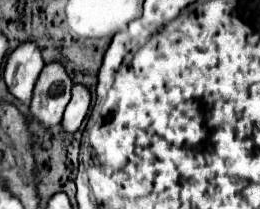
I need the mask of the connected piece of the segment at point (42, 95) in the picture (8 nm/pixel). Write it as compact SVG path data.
M47 62L37 78L31 112L43 126L55 126L61 122L63 110L71 98L71 78L57 62Z

